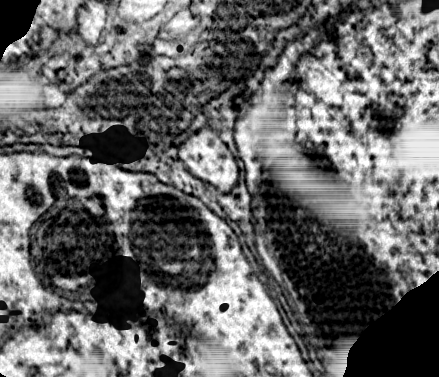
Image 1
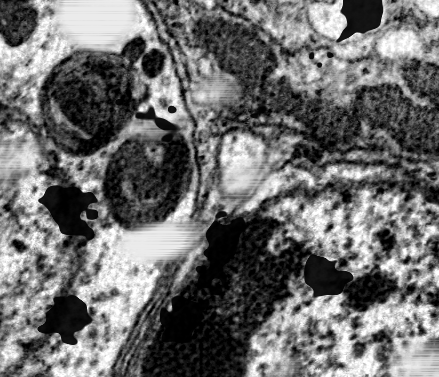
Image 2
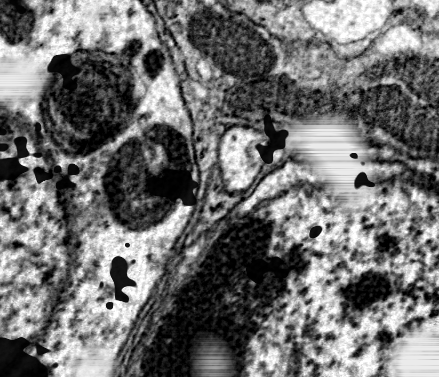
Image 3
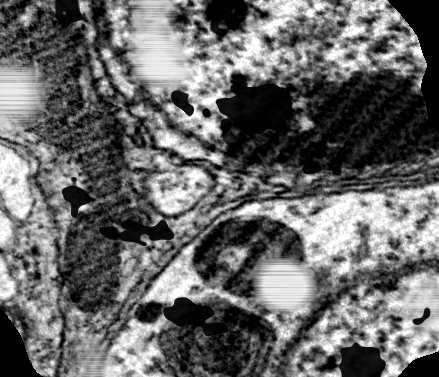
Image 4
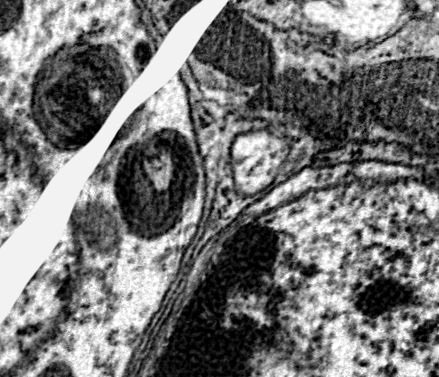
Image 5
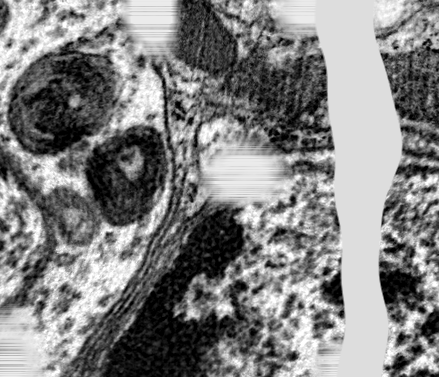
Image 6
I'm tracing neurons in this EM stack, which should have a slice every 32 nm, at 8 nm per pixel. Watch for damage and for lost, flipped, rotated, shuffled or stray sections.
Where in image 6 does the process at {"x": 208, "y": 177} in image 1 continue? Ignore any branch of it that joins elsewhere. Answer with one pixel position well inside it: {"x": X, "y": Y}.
{"x": 218, "y": 143}

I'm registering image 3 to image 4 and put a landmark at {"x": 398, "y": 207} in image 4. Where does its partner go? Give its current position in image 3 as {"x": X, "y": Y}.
{"x": 108, "y": 329}

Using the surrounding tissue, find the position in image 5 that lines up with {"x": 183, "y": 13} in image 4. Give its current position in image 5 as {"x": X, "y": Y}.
{"x": 398, "y": 262}

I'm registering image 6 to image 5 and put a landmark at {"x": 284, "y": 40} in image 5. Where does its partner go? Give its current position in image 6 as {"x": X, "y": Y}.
{"x": 248, "y": 38}

